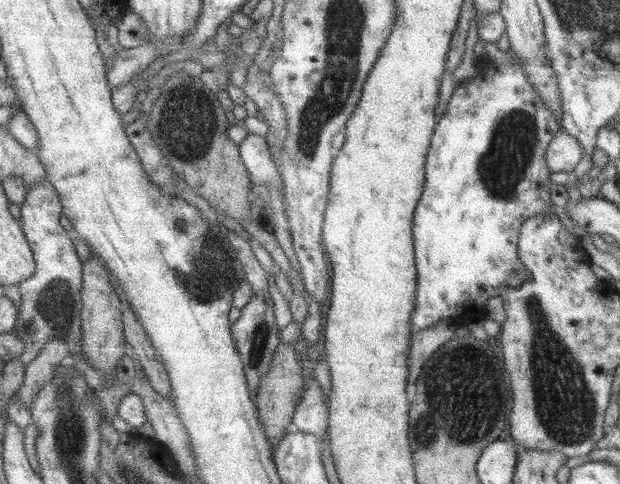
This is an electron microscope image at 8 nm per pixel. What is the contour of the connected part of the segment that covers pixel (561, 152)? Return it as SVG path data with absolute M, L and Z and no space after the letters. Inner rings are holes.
M563 130L553 137L544 152L545 164L551 173L573 171L582 156L580 144Z

